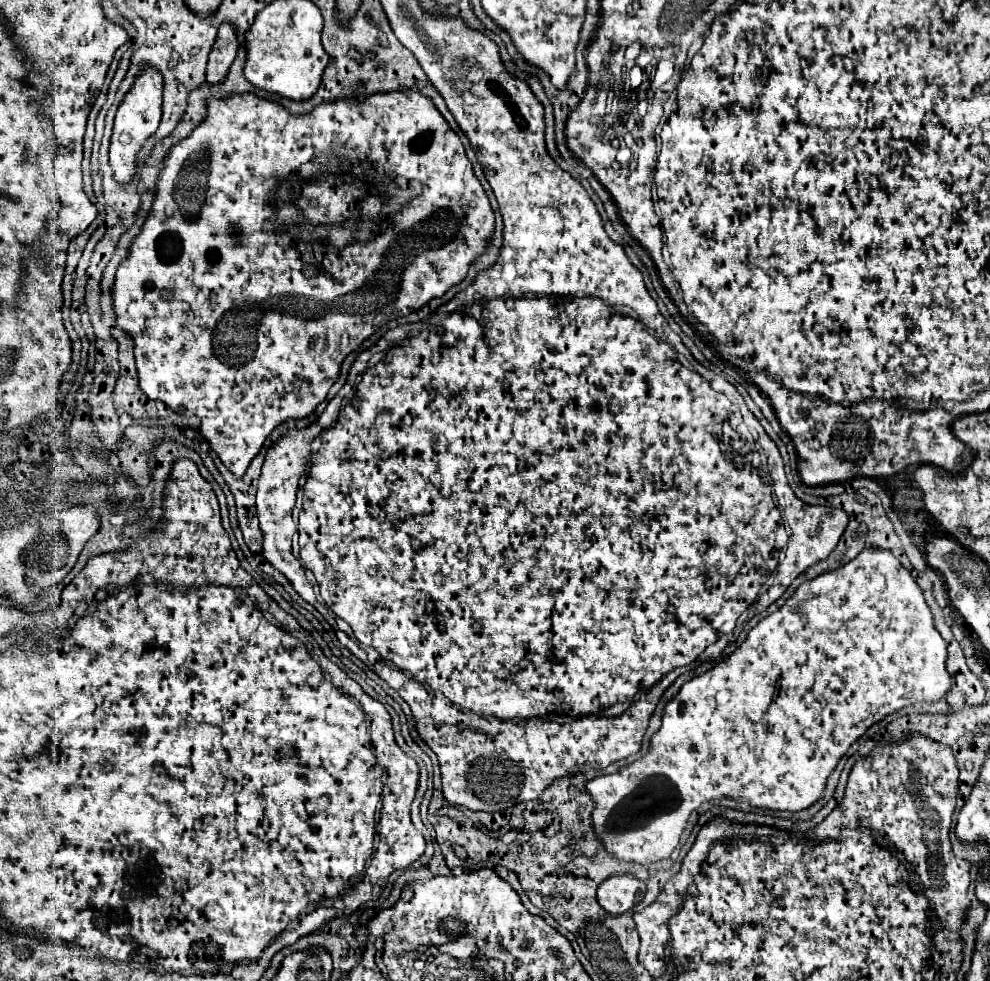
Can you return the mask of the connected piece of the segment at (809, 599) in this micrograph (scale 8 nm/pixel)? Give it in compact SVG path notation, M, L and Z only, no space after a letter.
M862 550L852 562L838 568L836 572L824 572L822 576L804 582L792 598L786 600L786 604L770 614L768 618L760 620L746 636L746 640L738 646L738 650L718 662L712 670L706 674L700 674L686 682L678 696L668 702L662 716L662 728L652 736L650 750L640 760L620 768L616 774L606 774L590 780L586 784L588 792L592 794L596 802L596 810L592 812L594 820L594 832L604 842L606 850L618 856L620 860L636 860L640 864L652 864L656 860L668 858L672 850L678 846L678 838L682 830L686 828L686 822L690 814L702 804L710 800L722 800L726 796L732 798L744 798L748 804L768 810L788 810L788 812L800 812L814 802L822 798L826 778L836 768L838 760L846 754L850 744L854 744L872 724L880 722L884 716L902 710L904 706L916 704L916 702L932 702L942 698L950 688L950 676L946 672L946 642L934 628L932 612L922 596L920 586L912 578L910 570L906 570L890 552L886 550Z

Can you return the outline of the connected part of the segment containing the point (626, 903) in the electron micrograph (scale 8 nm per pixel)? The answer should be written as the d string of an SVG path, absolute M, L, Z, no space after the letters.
M614 874L598 886L598 902L612 916L636 906L646 892L646 884L632 874Z

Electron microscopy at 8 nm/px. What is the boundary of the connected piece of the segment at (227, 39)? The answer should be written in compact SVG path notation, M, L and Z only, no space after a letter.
M220 24L220 32L216 36L216 44L210 52L210 60L208 60L208 70L206 70L206 80L210 84L220 84L226 74L228 68L232 64L232 60L236 58L240 40L238 40L238 30L234 24Z

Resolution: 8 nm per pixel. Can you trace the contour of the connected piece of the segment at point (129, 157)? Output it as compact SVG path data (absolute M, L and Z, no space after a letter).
M144 66L140 74L136 76L132 88L124 96L122 104L118 106L116 120L114 120L114 134L110 142L110 164L114 170L114 176L118 182L130 182L136 170L136 154L142 148L142 144L156 132L162 116L162 88L164 80L160 76L160 70L152 66Z

